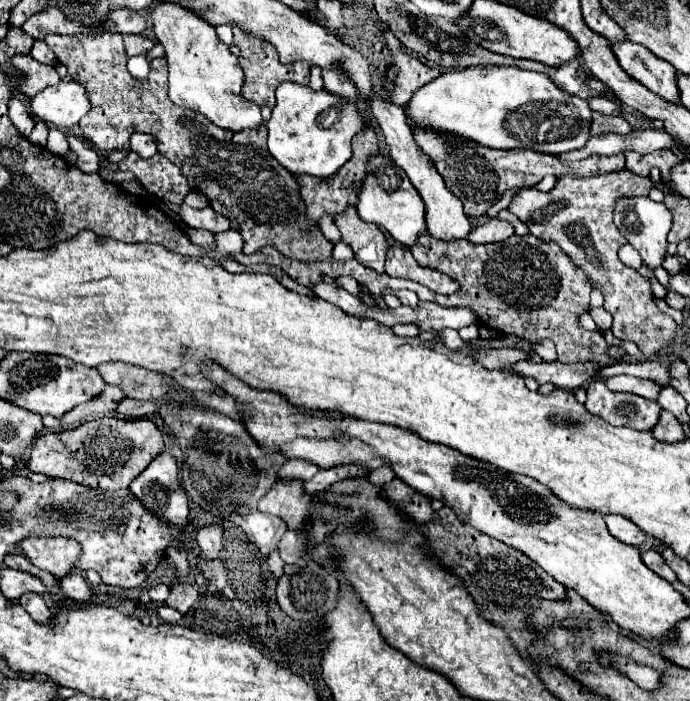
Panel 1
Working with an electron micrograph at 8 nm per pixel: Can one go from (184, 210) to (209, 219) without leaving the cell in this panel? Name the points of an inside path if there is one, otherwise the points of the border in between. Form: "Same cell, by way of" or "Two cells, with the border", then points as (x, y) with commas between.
Same cell, by way of (197, 217)

